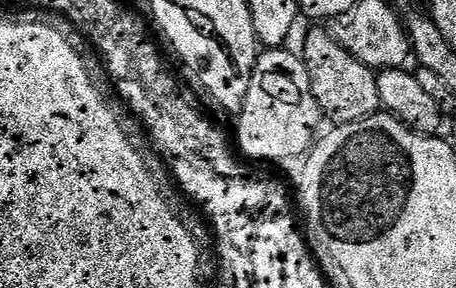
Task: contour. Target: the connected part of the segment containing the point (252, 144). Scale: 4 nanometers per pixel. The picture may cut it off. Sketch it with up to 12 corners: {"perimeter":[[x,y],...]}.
{"perimeter":[[257,54],[241,156],[299,160],[322,112],[303,58]]}

